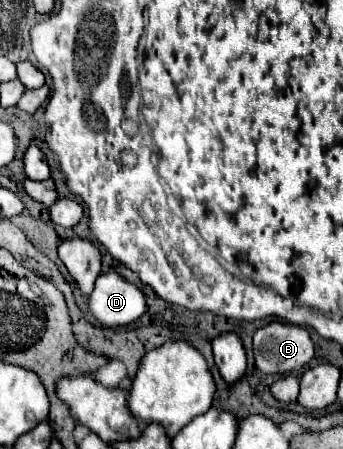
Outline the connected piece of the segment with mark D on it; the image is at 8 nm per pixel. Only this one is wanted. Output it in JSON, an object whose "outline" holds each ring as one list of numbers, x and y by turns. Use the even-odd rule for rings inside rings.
{"outline":[[108,272,96,280,90,310,102,326,126,326,146,312,146,296,120,274]]}

